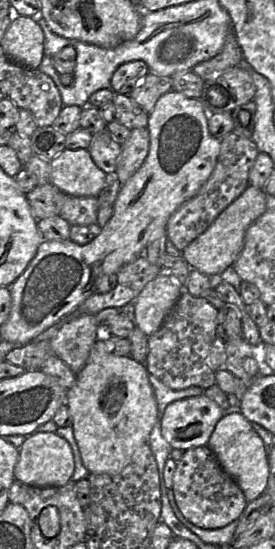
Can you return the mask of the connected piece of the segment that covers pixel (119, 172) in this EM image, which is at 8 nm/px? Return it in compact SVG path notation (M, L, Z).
M147 127L130 130L130 135L121 145L115 177L123 185L141 167L149 152L149 131Z

